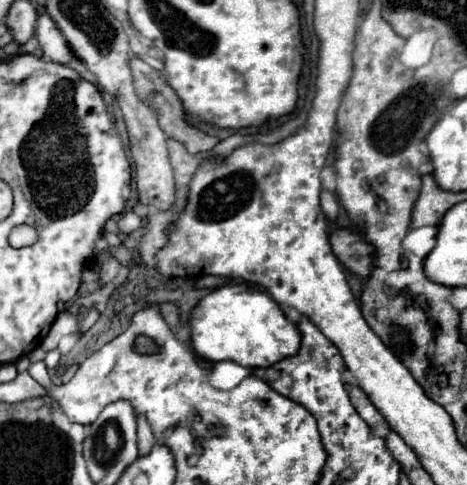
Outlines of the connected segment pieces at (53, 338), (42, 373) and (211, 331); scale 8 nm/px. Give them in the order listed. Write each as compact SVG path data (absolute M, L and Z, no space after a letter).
M60 313L58 319L52 323L50 333L46 335L46 339L40 343L40 347L44 351L50 351L50 349L54 349L58 345L58 341L64 335L70 335L70 333L80 333L80 323L78 323L76 315L72 315L72 313Z
M38 361L38 363L32 363L28 367L28 373L32 375L32 379L36 379L46 391L50 391L50 377L48 377L48 369L44 365L44 361Z
M224 285L202 297L190 315L192 349L208 361L236 361L248 369L270 367L300 347L300 331L264 291L246 285Z

